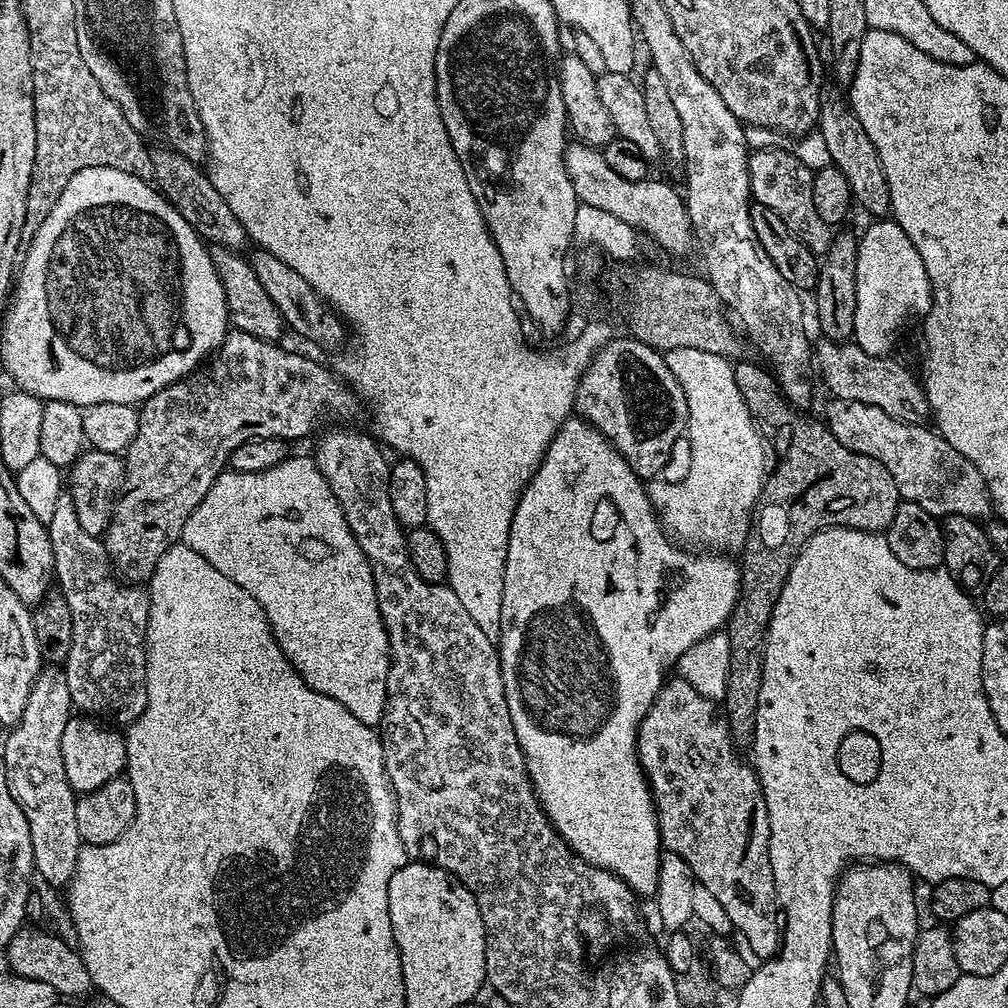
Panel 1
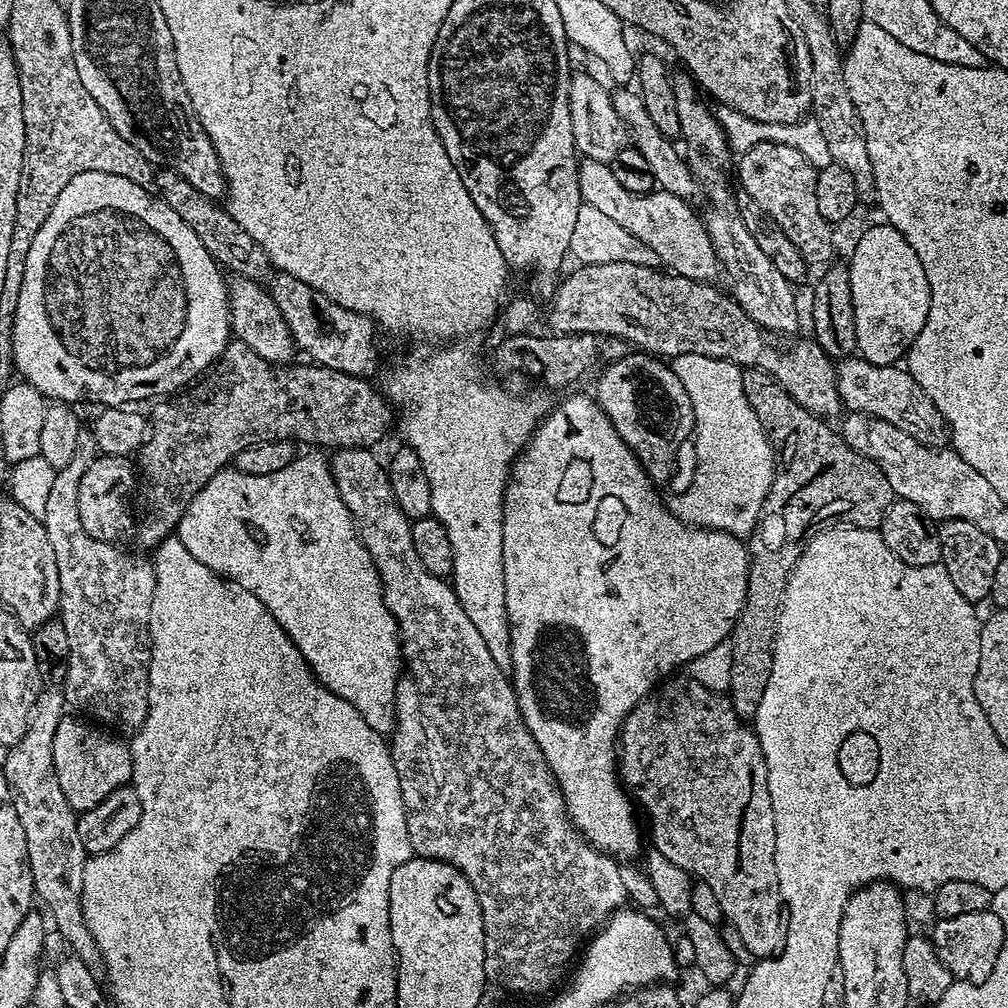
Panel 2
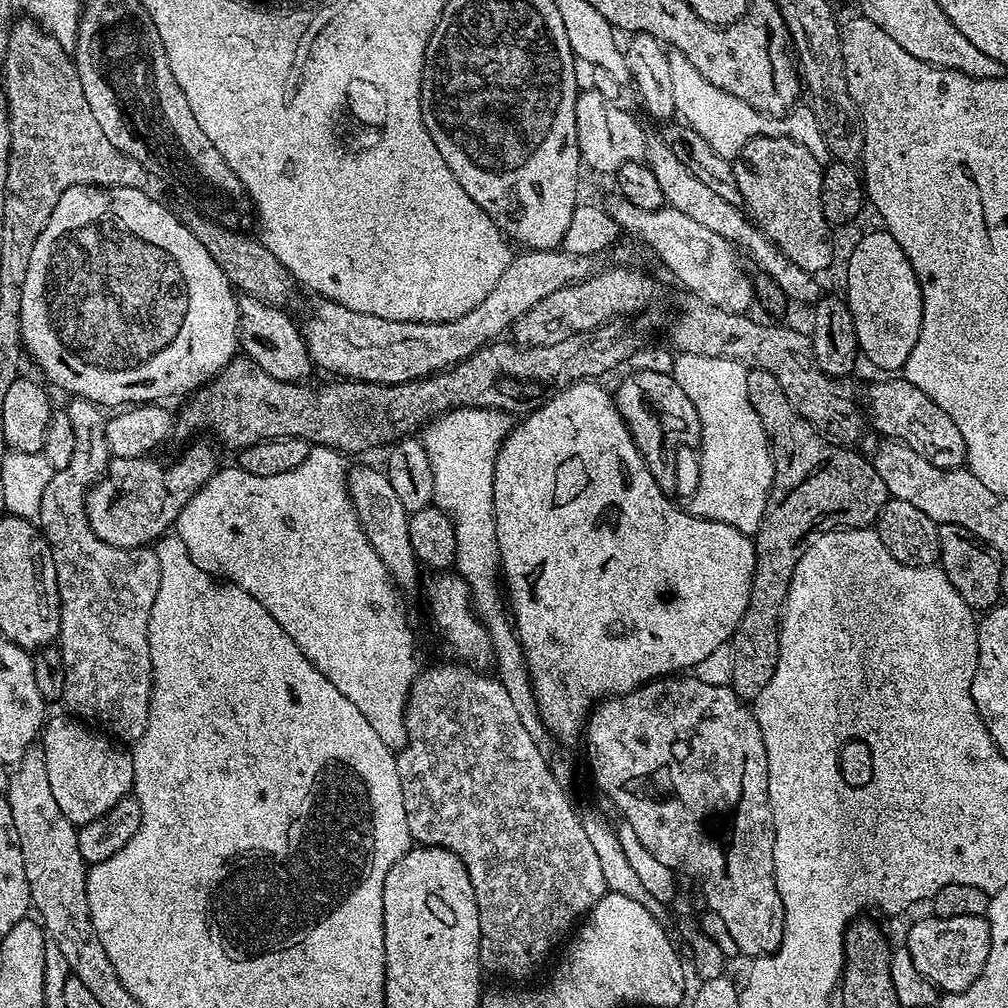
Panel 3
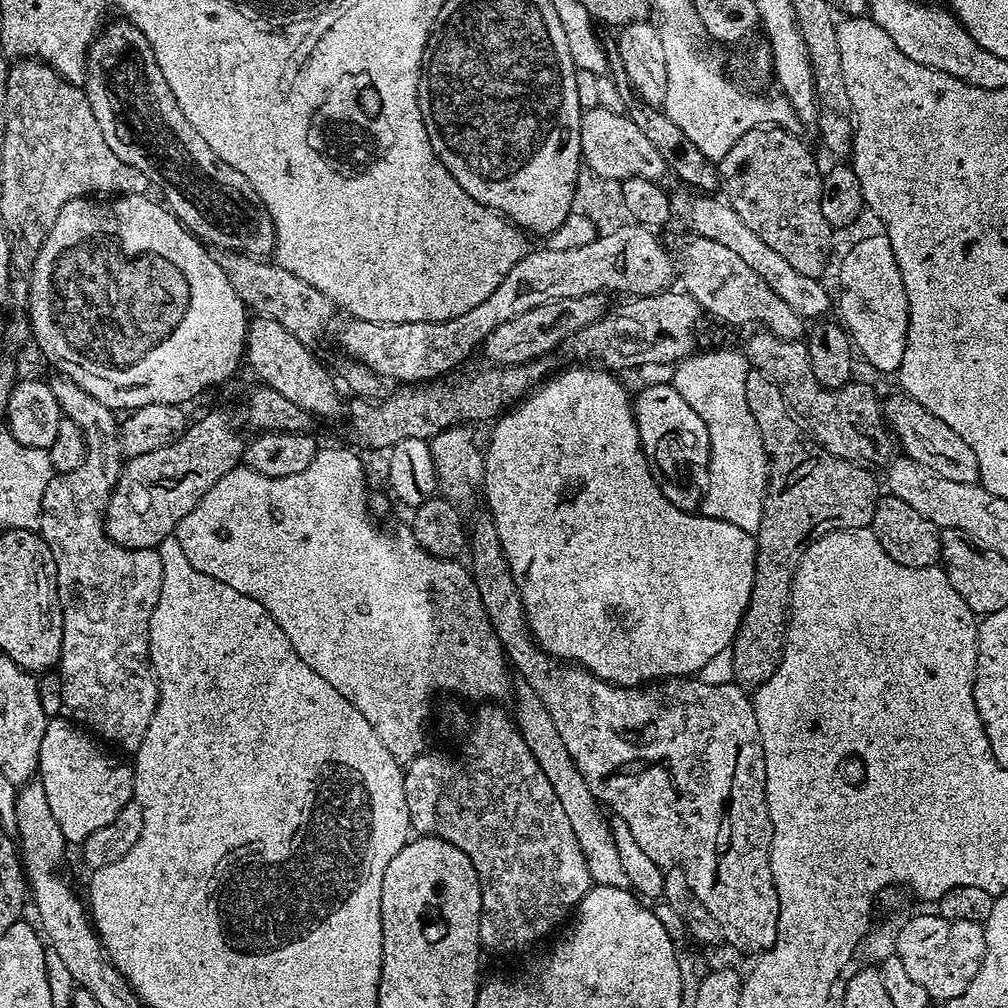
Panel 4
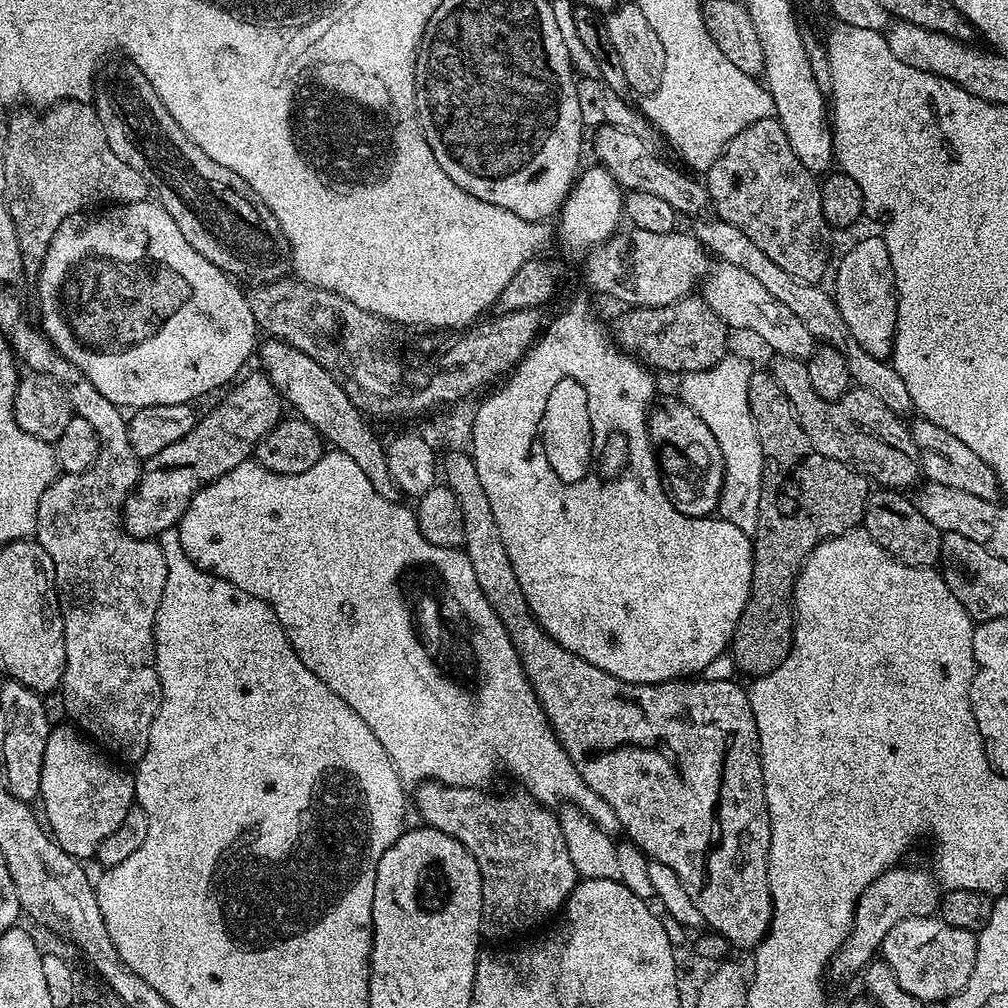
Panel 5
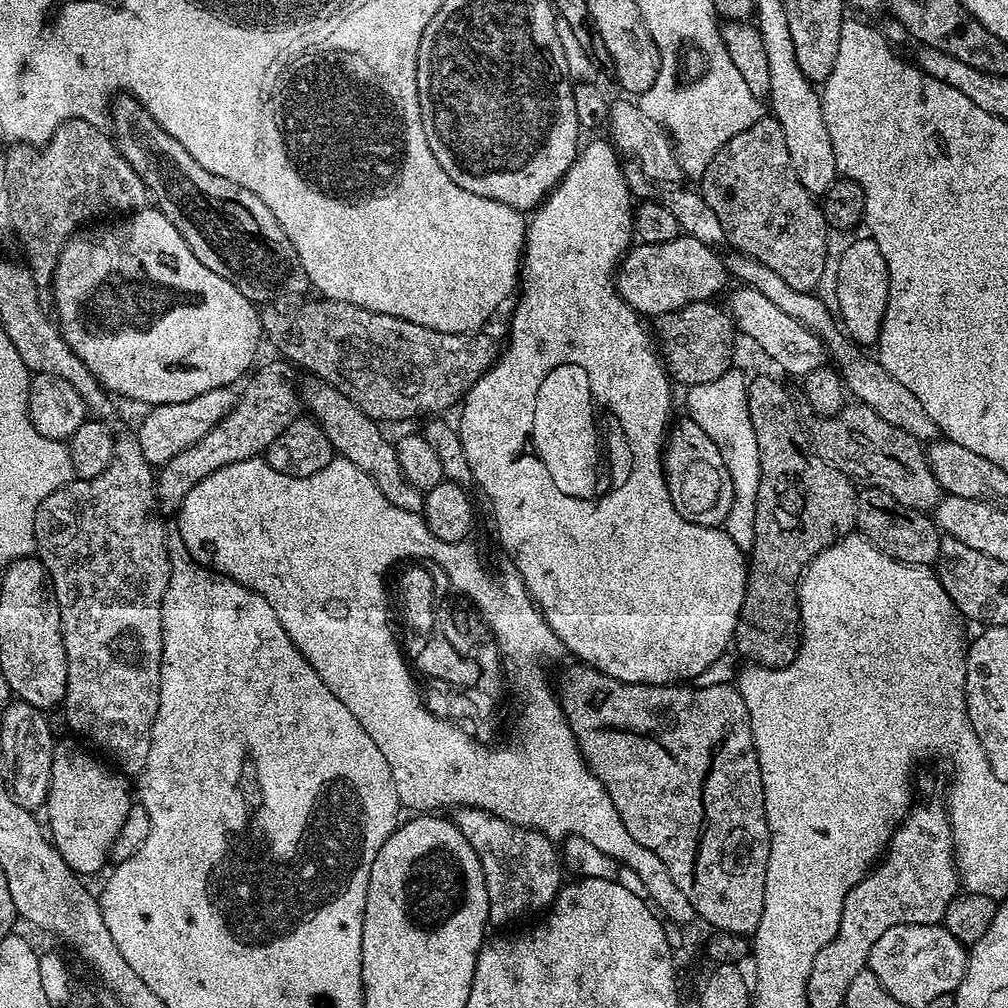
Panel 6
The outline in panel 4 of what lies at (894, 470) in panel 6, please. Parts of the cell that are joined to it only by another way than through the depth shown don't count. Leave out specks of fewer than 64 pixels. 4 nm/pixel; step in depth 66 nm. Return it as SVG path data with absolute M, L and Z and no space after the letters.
M756 330L742 345L742 351L755 371L766 374L776 383L792 415L830 454L865 466L884 466L893 459L894 437L884 418L881 397L876 397L870 385L853 382L841 388L824 388L814 378L807 343L783 340L767 330Z

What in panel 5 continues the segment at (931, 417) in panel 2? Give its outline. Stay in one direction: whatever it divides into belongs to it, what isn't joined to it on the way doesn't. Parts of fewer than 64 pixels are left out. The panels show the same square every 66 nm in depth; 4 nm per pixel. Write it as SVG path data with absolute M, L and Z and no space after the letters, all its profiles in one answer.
M923 418L911 421L910 427L914 446L918 450L921 473L928 476L931 483L950 486L954 490L966 490L966 494L978 494L978 498L995 501L1001 499L1000 483L994 470L990 470L990 466L986 466L986 462L982 462L982 458L978 458L970 446L966 446L966 442L954 438L950 430L942 430L942 426L934 426L934 422Z

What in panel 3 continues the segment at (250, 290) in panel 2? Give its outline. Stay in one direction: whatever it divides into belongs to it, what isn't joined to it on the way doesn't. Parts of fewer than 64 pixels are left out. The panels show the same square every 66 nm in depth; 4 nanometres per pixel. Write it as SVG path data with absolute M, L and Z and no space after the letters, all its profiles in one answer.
M241 295L238 300L240 306L240 339L239 347L243 355L248 356L270 378L279 380L303 381L304 376L314 372L312 359L308 356L308 347L304 341L304 333L290 317L284 313L283 307L267 304L253 296Z

